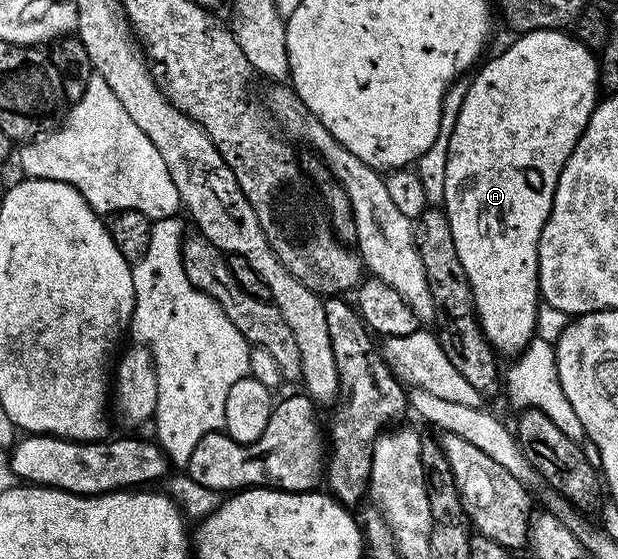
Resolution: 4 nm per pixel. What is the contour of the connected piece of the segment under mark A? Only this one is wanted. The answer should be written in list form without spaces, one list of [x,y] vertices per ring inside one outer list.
[[[538,30],[517,35],[515,39],[516,41],[505,52],[498,53],[493,60],[485,59],[475,69],[475,72],[477,71],[476,77],[468,84],[466,98],[462,102],[462,110],[458,110],[458,122],[454,122],[454,134],[450,134],[450,142],[448,143],[446,186],[444,187],[444,203],[442,205],[442,211],[447,214],[450,230],[454,234],[454,246],[458,246],[458,258],[462,258],[462,266],[466,269],[466,278],[470,278],[470,290],[474,294],[474,306],[476,307],[476,316],[480,319],[480,328],[497,353],[501,357],[510,356],[509,358],[518,357],[537,335],[536,315],[539,314],[540,308],[542,309],[540,279],[538,278],[538,242],[542,238],[542,226],[546,226],[546,218],[550,218],[558,178],[562,174],[574,146],[580,141],[590,122],[592,111],[598,103],[598,89],[600,88],[600,65],[597,53],[576,39],[575,35],[564,30]]]

